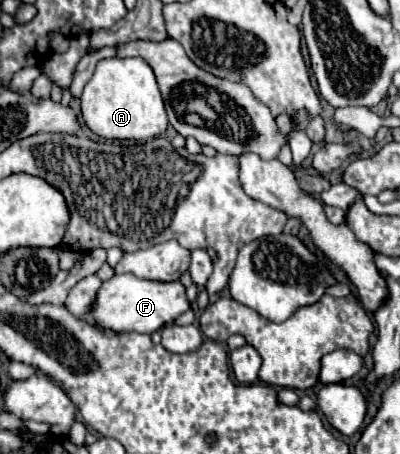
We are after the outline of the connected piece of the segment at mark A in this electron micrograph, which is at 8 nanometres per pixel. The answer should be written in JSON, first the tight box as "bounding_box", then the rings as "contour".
{"bounding_box":[80,58,166,140],"contour":[[[142,58],[100,60],[80,100],[86,126],[102,140],[150,140],[166,132],[164,102],[154,72]]]}

